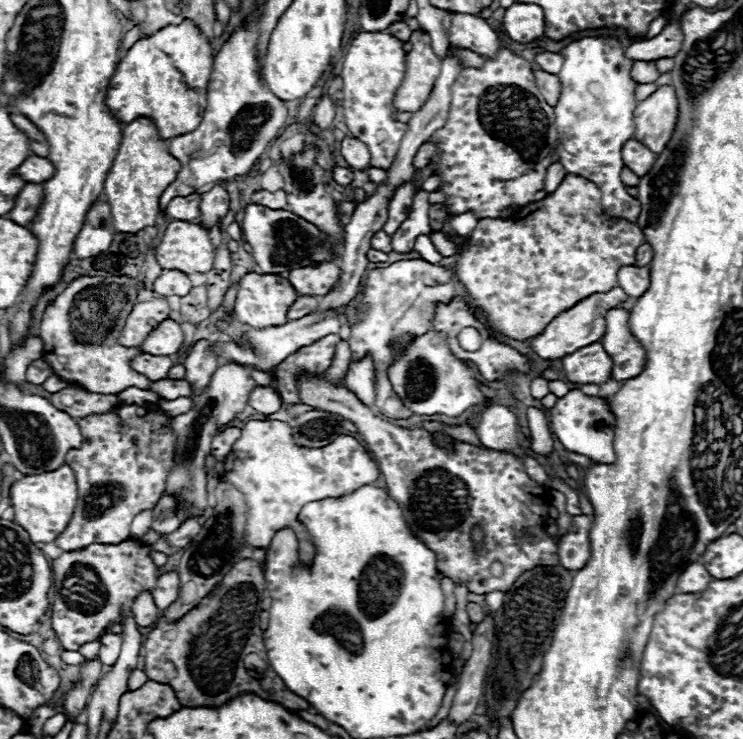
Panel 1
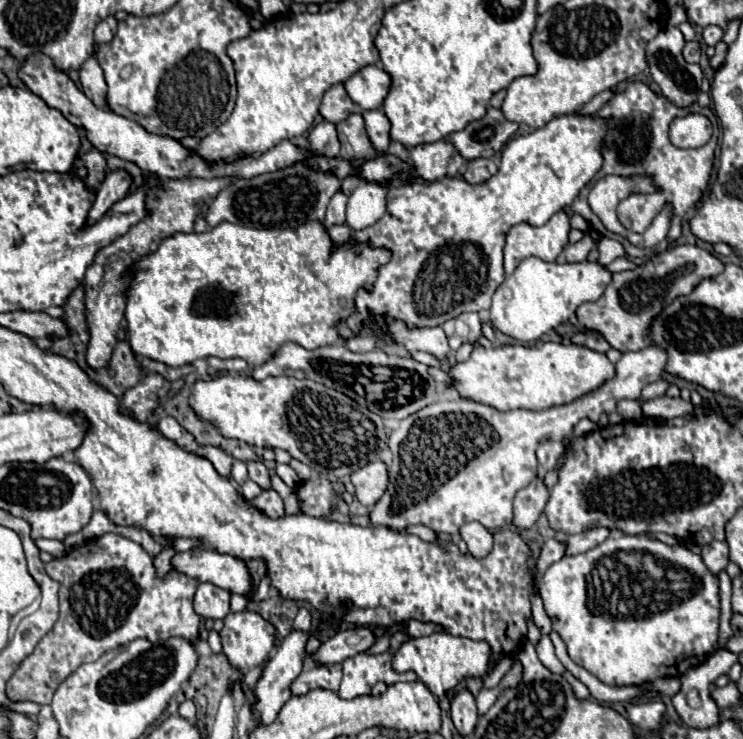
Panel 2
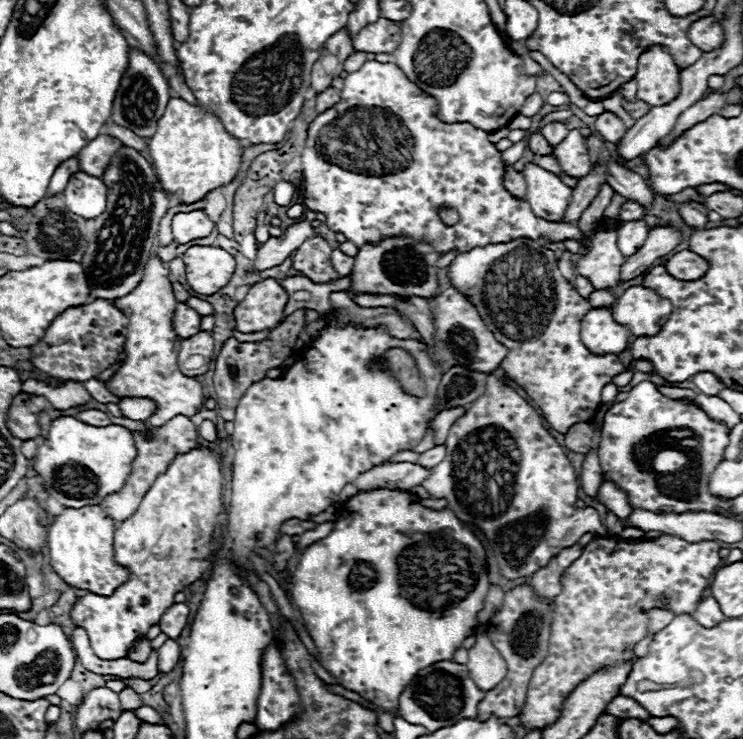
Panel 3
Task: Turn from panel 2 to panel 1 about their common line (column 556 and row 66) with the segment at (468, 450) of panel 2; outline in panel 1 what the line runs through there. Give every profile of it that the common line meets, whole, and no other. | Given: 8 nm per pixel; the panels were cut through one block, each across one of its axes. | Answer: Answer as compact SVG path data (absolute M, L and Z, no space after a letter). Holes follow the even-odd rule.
M414 32L410 44L412 50L406 54L406 72L394 96L394 106L400 112L418 112L430 98L440 74L440 60L430 48L428 34Z

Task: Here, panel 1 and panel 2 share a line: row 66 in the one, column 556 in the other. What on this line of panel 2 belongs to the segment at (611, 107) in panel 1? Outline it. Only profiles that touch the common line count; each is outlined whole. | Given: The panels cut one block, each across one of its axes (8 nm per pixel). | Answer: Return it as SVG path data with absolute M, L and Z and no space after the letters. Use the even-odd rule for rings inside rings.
M612 532L602 544L596 548L578 554L578 556L564 556L556 564L552 564L542 580L540 580L540 596L544 600L544 610L552 620L552 628L560 634L560 638L568 646L568 654L576 664L582 664L588 672L592 672L600 682L608 686L634 686L634 684L646 684L656 678L672 676L678 678L688 668L694 668L696 664L702 664L716 648L718 648L718 626L720 626L720 592L718 592L718 578L716 574L708 572L706 564L702 562L702 556L690 552L686 546L668 546L662 544L660 540L648 538L648 536L628 536L622 532Z

